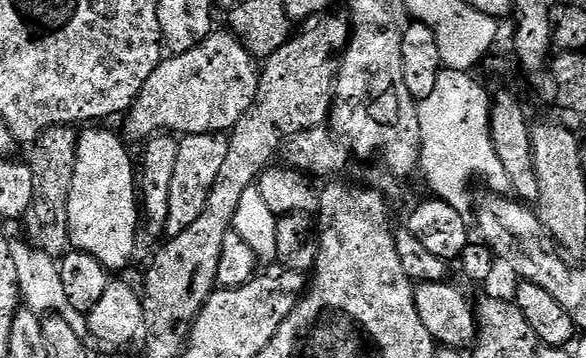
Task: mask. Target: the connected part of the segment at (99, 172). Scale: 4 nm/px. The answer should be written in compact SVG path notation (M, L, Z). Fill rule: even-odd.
M89 126L77 137L75 154L75 178L71 178L71 198L67 202L69 242L76 251L91 254L110 273L121 271L133 260L137 248L137 216L139 220L139 184L135 179L135 160L125 149L126 141L120 135L108 132L105 126Z

